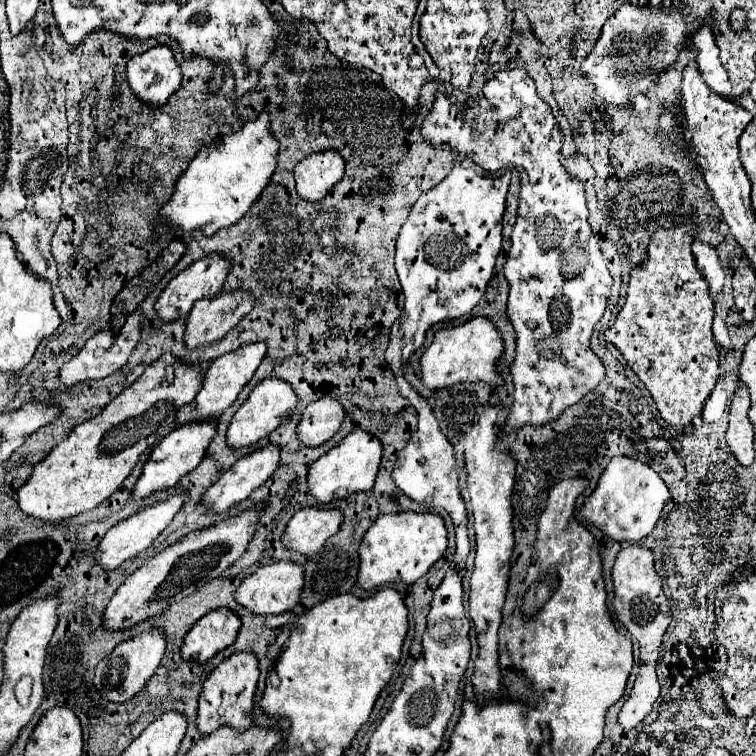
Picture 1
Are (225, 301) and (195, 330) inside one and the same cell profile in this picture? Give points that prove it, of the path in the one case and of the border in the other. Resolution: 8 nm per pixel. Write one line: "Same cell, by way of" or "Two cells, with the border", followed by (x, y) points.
Same cell, by way of (207, 314)

